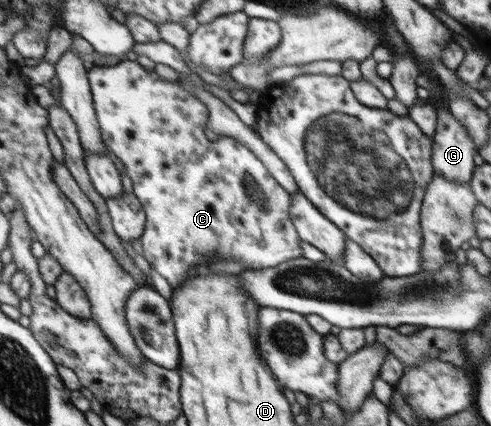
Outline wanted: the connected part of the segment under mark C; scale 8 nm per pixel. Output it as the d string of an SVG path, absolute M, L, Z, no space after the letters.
M127 59L120 61L116 66L99 67L95 65L88 71L88 82L104 144L124 164L126 173L133 182L133 194L140 200L146 212L145 228L140 236L143 247L142 255L148 260L150 266L165 278L173 288L180 288L184 284L184 280L188 280L200 266L208 266L208 264L213 264L218 260L235 260L235 262L245 264L249 269L261 270L277 266L292 258L303 257L301 239L290 215L292 196L269 174L267 167L261 163L261 160L253 155L251 150L242 146L236 138L221 136L217 140L209 140L206 137L205 129L209 109L204 102L183 90L177 84L178 82L171 83L157 78L154 70L147 71L138 62L131 62Z

